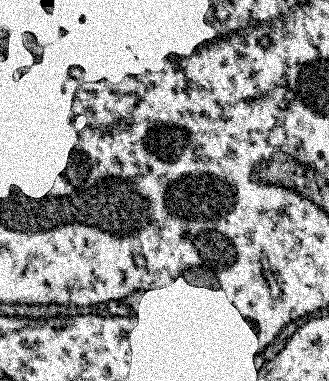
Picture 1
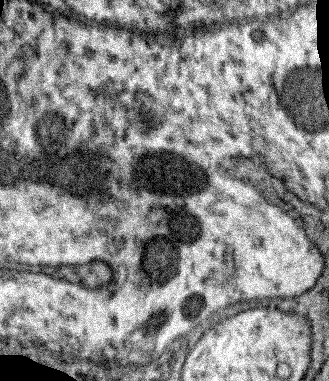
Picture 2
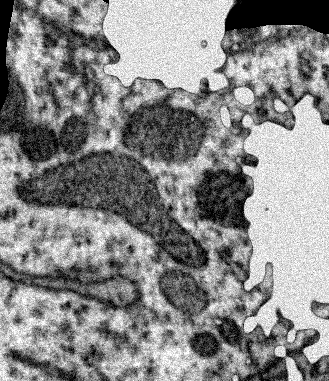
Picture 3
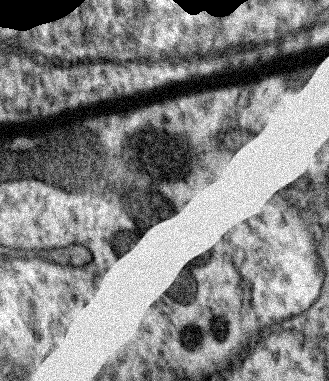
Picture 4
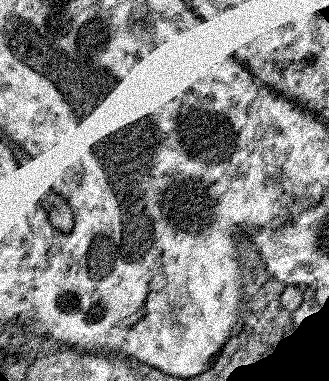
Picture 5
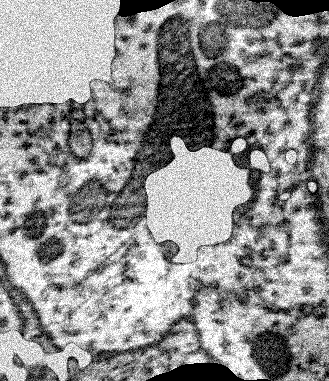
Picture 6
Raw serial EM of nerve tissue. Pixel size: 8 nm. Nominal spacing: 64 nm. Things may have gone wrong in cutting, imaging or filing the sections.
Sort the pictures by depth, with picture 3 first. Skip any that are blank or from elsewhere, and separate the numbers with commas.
3, 6, 5, 4, 1, 2

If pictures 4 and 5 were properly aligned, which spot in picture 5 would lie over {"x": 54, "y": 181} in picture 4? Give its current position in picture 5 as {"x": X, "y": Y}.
{"x": 74, "y": 110}

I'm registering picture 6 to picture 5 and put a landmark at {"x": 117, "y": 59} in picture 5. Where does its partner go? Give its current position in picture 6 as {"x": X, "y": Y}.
{"x": 224, "y": 115}

